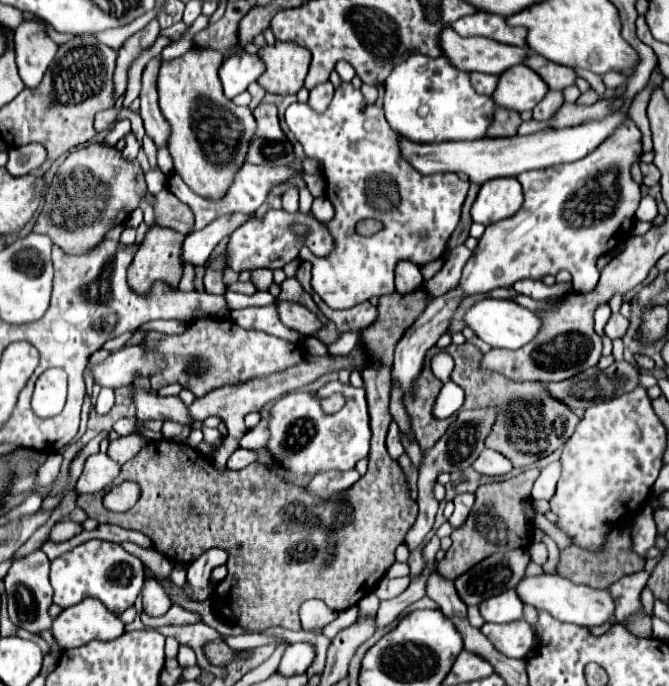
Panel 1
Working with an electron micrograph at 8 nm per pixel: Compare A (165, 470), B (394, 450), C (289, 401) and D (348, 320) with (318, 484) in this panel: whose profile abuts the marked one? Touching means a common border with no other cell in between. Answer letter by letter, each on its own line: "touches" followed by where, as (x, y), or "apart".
A: touches (332, 495)
B: apart
C: touches (329, 471)
D: apart

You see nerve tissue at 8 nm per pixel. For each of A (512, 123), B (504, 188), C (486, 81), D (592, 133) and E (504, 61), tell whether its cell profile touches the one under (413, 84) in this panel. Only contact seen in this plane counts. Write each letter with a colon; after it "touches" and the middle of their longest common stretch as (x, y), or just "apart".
A: touches (492, 120)
B: apart
C: touches (474, 88)
D: touches (440, 141)
E: touches (454, 65)

